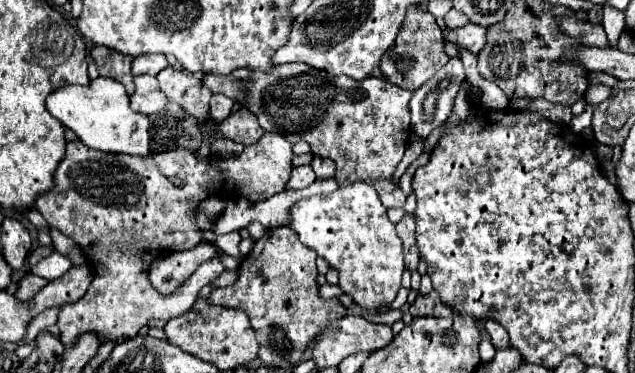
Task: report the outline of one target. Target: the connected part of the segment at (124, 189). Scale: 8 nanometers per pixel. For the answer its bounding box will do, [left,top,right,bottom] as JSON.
[36,132,292,348]

